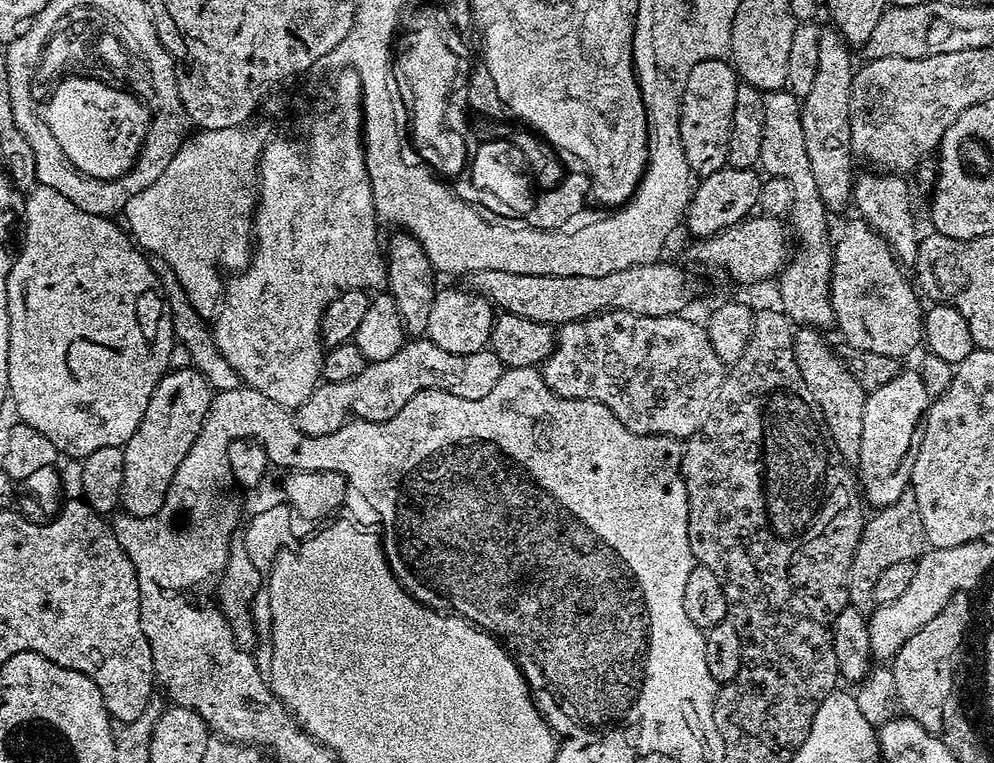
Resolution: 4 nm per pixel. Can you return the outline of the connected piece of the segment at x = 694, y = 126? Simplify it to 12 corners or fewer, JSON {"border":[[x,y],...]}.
{"border":[[727,59],[686,78],[680,133],[697,177],[727,165],[737,83]]}

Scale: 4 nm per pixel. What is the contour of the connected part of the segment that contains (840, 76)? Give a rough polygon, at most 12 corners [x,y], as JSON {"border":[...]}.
{"border":[[835,26],[818,38],[818,68],[800,117],[825,208],[854,187],[854,63]]}

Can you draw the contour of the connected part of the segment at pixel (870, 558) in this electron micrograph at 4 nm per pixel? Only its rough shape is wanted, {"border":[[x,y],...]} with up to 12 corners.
{"border":[[912,491],[864,521],[849,605],[871,613],[886,566],[926,551]]}

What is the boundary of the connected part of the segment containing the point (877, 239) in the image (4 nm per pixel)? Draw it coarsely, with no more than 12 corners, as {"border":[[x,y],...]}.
{"border":[[863,218],[832,249],[843,343],[905,358],[924,339],[909,273]]}

